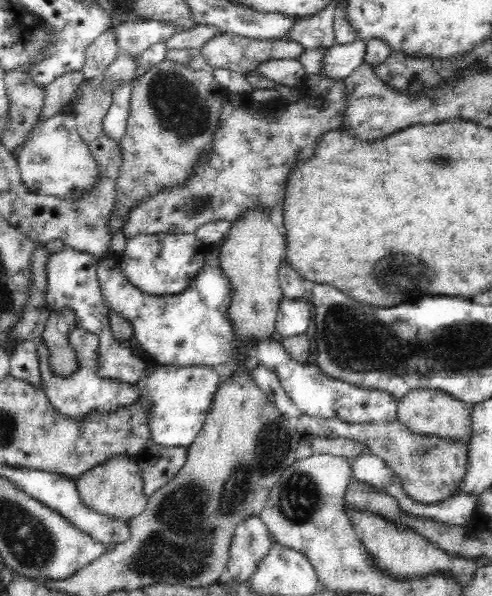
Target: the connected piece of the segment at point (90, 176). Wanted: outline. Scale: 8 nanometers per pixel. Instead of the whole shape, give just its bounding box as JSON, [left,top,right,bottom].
[17,114,100,199]

